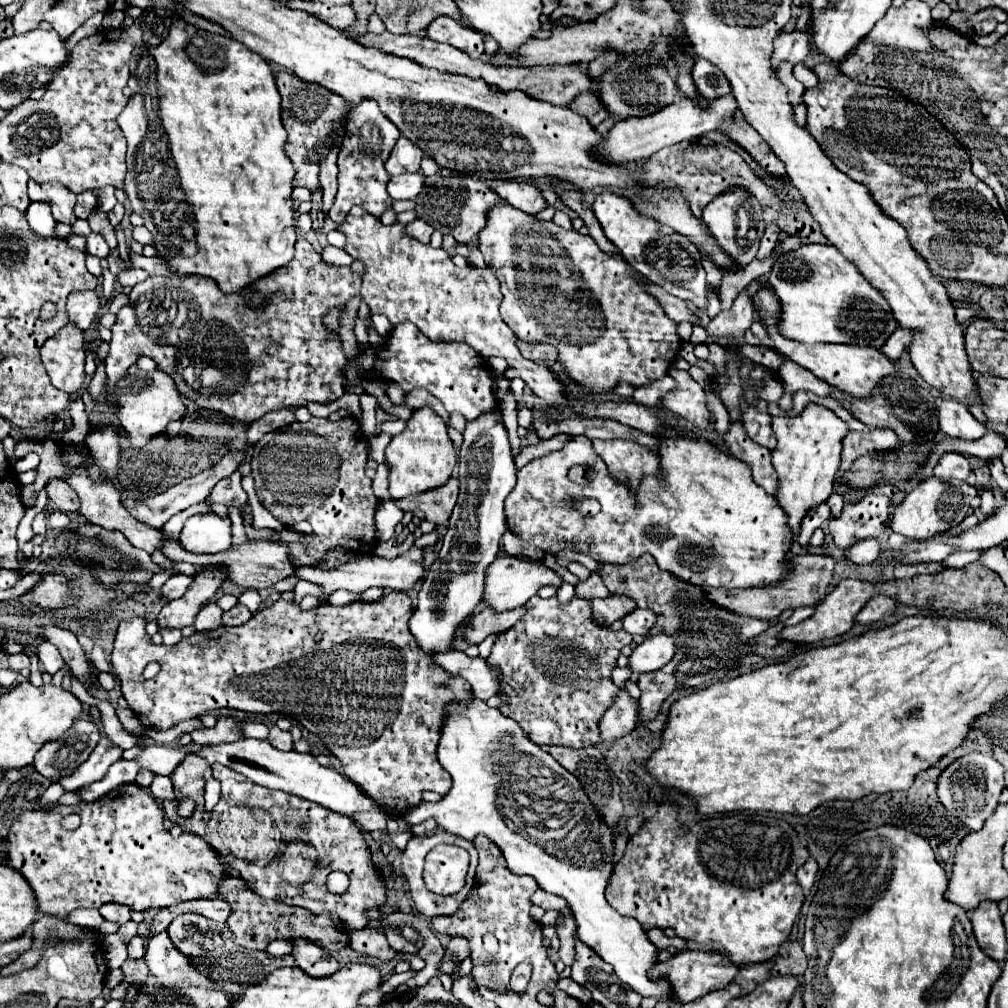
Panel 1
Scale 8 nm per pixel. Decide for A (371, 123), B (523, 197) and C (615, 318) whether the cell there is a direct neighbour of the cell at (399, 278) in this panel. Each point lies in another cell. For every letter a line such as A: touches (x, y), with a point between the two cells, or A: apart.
A: touches (364, 211)
B: apart
C: touches (501, 301)

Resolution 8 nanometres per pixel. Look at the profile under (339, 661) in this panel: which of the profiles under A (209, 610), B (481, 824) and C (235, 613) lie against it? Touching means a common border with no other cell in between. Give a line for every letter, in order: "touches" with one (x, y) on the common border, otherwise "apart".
A: touches (209, 630)
B: touches (439, 739)
C: touches (238, 625)

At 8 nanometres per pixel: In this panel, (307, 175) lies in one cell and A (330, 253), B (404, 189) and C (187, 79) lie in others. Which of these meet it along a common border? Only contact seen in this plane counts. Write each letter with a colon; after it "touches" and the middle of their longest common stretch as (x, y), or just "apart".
A: apart
B: apart
C: touches (283, 125)

